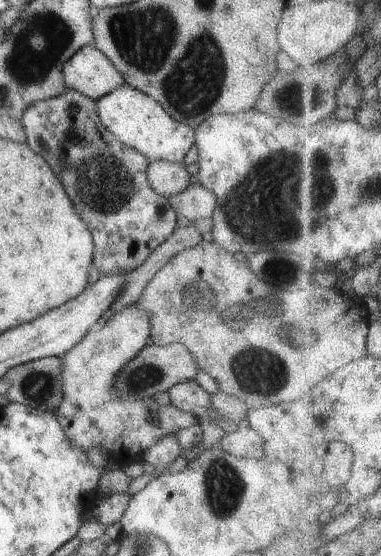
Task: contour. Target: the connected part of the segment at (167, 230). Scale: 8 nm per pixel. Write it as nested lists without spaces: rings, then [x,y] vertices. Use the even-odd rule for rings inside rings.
[[[66,89],[58,96],[27,106],[19,121],[26,135],[27,147],[46,160],[46,164],[62,182],[76,214],[86,222],[93,242],[91,263],[100,276],[136,268],[175,229],[174,210],[166,197],[157,195],[146,180],[149,160],[136,150],[124,146],[104,128],[96,114],[95,100],[82,96],[76,90]]]

